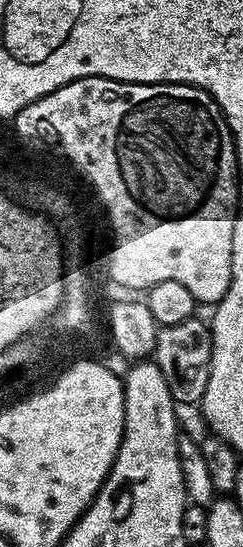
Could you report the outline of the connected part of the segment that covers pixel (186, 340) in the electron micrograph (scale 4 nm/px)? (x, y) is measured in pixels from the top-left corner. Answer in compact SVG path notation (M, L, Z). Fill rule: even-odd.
M200 318L187 322L175 322L175 326L161 326L157 329L157 341L152 359L167 382L174 405L200 405L207 390L207 378L211 378L211 358L213 357L213 330Z

